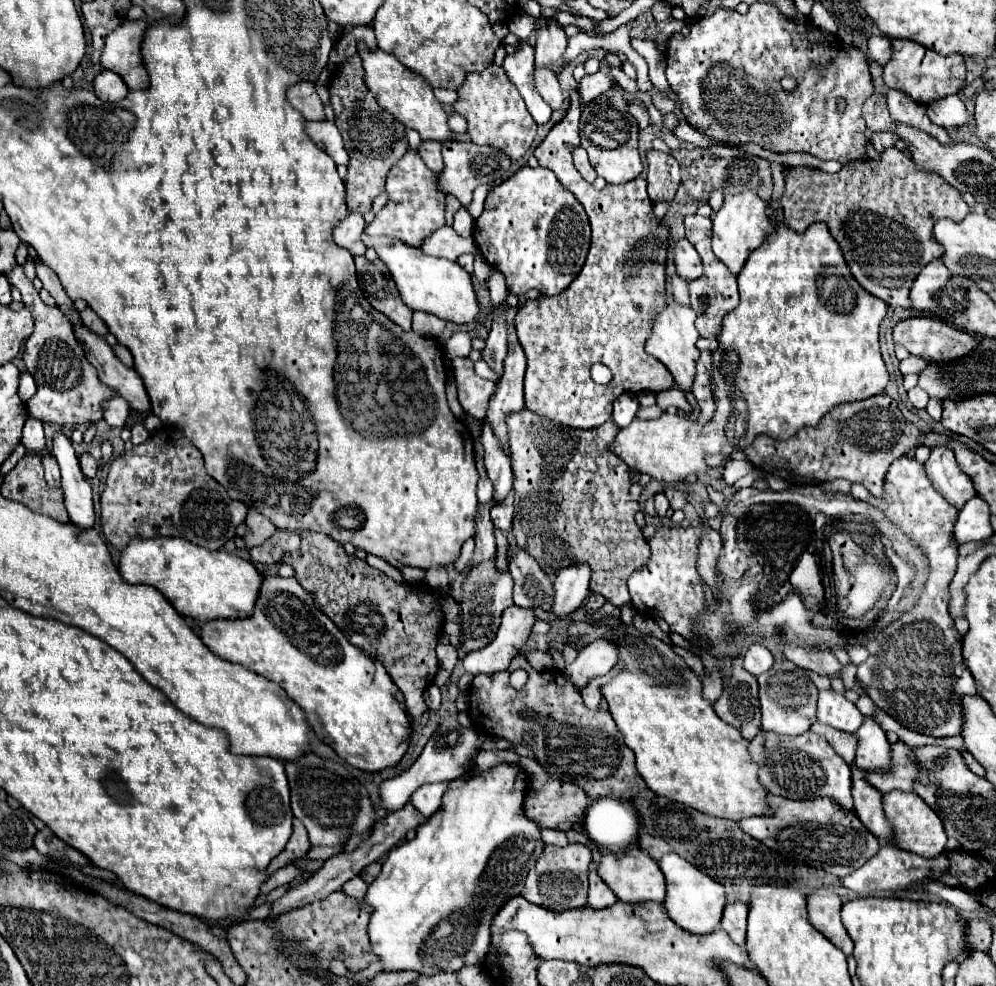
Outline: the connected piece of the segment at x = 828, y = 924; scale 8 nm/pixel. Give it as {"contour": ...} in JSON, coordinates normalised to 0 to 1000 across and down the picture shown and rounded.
{"contour":[[[821,901],[811,909],[809,917],[811,917],[811,935],[821,945],[825,945],[837,959],[841,959],[849,970],[853,970],[857,963],[857,955],[853,953],[843,933],[845,919],[843,911],[835,903]]]}

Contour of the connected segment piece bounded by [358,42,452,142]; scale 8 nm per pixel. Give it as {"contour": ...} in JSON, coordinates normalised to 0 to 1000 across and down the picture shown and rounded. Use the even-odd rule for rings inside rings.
{"contour":[[[359,43],[359,55],[365,65],[365,83],[388,114],[392,114],[408,130],[420,132],[424,142],[440,142],[440,144],[450,142],[450,138],[454,136],[448,124],[450,116],[446,114],[444,105],[436,99],[432,85],[428,85],[424,77],[414,75],[394,55],[388,55],[382,49],[371,51],[365,43]]]}

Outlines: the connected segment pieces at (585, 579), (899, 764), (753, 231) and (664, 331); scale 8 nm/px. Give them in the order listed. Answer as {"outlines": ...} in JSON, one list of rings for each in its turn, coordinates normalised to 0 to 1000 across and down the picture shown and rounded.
{"outlines":[[[[586,570],[572,572],[560,580],[560,584],[556,586],[556,623],[568,625],[584,613],[584,609],[592,600],[592,580],[592,574]]],[[[902,751],[896,757],[896,779],[890,785],[880,785],[880,783],[871,783],[869,789],[871,793],[882,799],[884,803],[894,803],[894,801],[908,801],[908,803],[916,803],[918,793],[924,785],[922,773],[916,769],[918,763],[914,757],[910,757],[906,751]]],[[[755,193],[729,199],[727,209],[723,211],[723,215],[715,219],[715,225],[717,225],[717,241],[715,241],[717,260],[725,268],[729,268],[737,280],[745,276],[747,266],[751,264],[753,256],[757,256],[767,245],[767,241],[777,235],[777,229],[771,217],[771,205],[765,205]]],[[[673,306],[669,310],[667,316],[663,316],[663,320],[657,325],[655,329],[655,341],[649,347],[649,357],[657,363],[661,363],[677,381],[677,387],[687,396],[693,398],[695,396],[695,385],[699,379],[699,367],[703,363],[703,355],[699,353],[699,345],[701,345],[701,335],[697,331],[699,318],[695,316],[695,312],[691,310],[683,310],[679,306]]]]}

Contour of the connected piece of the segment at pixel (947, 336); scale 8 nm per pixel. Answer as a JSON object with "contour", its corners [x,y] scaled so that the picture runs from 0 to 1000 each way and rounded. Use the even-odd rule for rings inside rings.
{"contour":[[[916,320],[910,323],[906,327],[902,327],[896,335],[898,341],[898,349],[908,351],[914,359],[928,363],[934,369],[952,369],[954,365],[966,365],[968,361],[974,361],[974,357],[978,357],[984,349],[984,345],[968,335],[962,335],[950,327],[944,325],[936,325],[930,320]]]}

